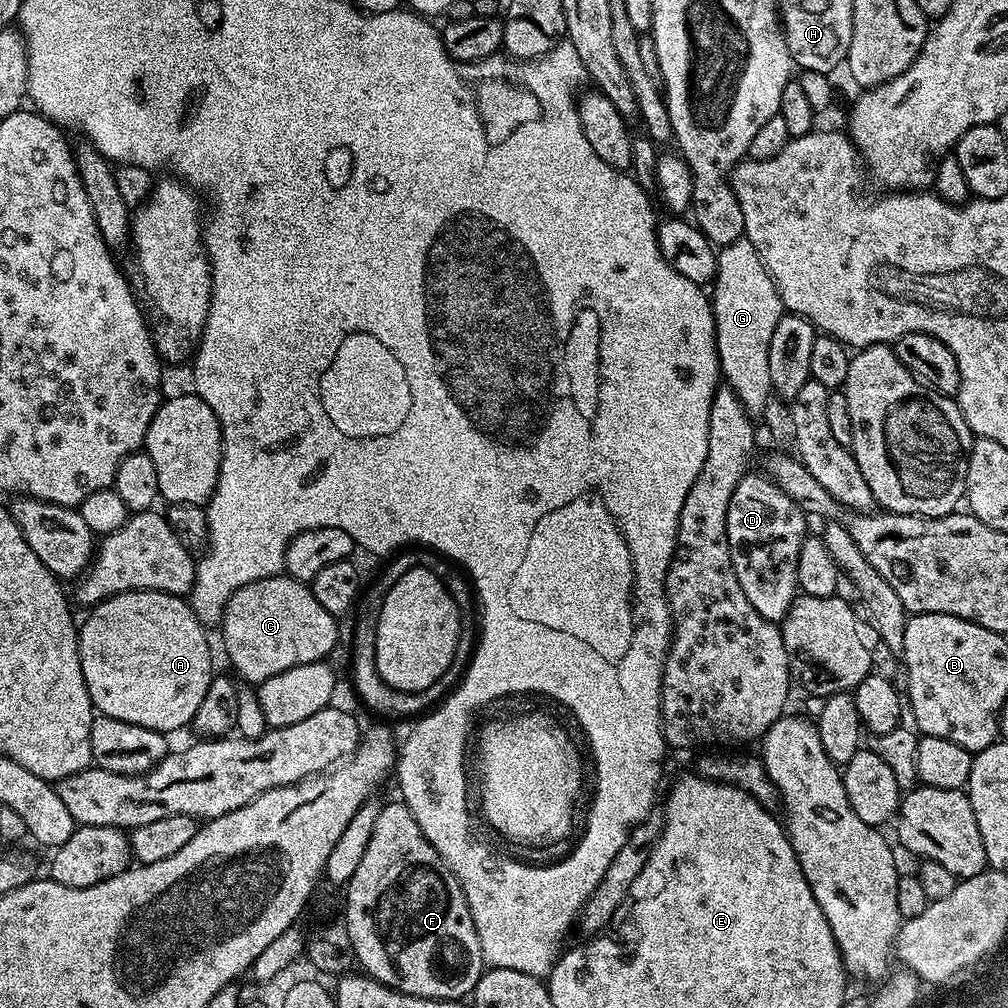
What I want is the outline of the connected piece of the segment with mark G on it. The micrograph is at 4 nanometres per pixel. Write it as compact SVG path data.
M748 237L735 239L717 251L716 279L710 299L721 377L727 387L738 394L749 415L761 415L773 393L770 382L770 341L786 309L761 256Z

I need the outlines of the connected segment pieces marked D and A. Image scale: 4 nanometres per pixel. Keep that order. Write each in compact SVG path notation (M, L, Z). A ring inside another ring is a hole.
M745 474L730 498L728 511L728 545L738 586L750 598L750 606L773 622L783 621L784 615L798 595L798 566L805 536L809 535L809 521L800 509L774 481L763 474Z
M123 592L117 596L109 596L108 599L95 605L92 612L85 618L84 624L79 625L78 639L80 642L80 661L82 662L82 678L86 678L86 690L92 699L93 709L99 715L118 718L122 722L130 722L138 726L146 726L155 732L173 734L179 728L187 729L191 725L194 714L198 714L198 706L202 703L202 697L206 690L210 690L210 682L214 675L212 669L212 648L208 645L208 636L204 633L201 617L192 611L192 605L187 599L171 596L165 592Z

